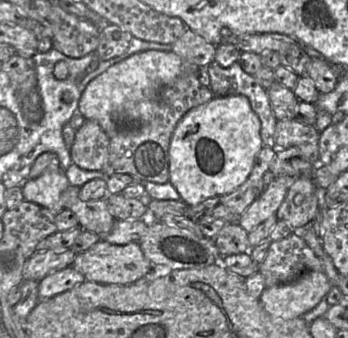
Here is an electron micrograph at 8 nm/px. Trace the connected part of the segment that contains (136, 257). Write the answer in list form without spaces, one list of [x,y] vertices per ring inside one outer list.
[[[103,240],[77,254],[71,266],[87,281],[120,285],[135,283],[154,267],[138,242],[115,245]]]

